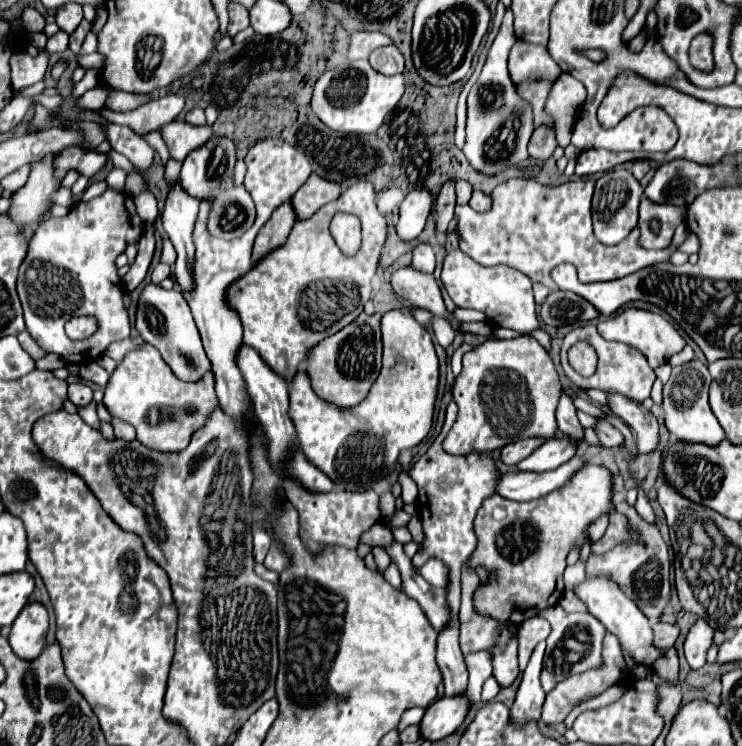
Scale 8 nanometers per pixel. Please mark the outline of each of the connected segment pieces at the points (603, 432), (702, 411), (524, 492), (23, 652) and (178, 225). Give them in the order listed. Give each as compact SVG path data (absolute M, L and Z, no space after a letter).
M604 420L598 422L596 434L598 434L602 446L606 446L606 448L620 448L624 444L624 436L612 424L608 424Z
M700 360L686 362L682 366L672 368L670 380L664 384L664 412L666 412L666 428L672 436L676 436L678 442L688 442L688 444L706 444L706 446L718 446L726 434L716 420L714 412L710 410L708 404L708 386L712 378Z
M576 456L570 462L556 468L554 472L542 472L542 474L508 472L498 478L496 494L500 494L502 498L508 498L508 500L514 500L514 502L530 502L530 500L546 496L546 494L554 492L556 488L560 488L562 484L566 484L566 480L570 480L570 476L582 466L584 466L582 458Z
M28 604L18 620L12 624L8 634L8 642L22 660L34 660L46 648L46 632L48 632L48 612L42 604Z
M174 184L168 192L166 206L162 212L162 226L172 240L176 248L176 264L174 264L174 276L182 292L192 292L192 262L194 262L194 242L192 232L198 216L198 200L182 192L180 184Z

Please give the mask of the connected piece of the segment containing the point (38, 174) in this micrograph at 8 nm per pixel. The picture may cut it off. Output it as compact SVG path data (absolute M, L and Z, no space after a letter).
M46 156L46 160L34 162L30 180L24 188L14 192L12 208L8 214L16 224L36 224L46 216L50 196L60 188L60 182L50 176L50 160L54 160L54 156Z

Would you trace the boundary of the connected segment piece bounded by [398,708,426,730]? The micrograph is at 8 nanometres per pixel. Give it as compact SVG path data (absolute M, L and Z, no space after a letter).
M412 708L412 710L406 710L406 712L404 712L404 716L402 716L402 720L400 720L398 730L404 730L408 724L418 724L418 722L422 720L424 712L426 712L424 708Z

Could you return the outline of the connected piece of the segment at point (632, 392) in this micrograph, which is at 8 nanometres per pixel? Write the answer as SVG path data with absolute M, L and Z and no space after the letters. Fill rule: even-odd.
M586 324L586 326L578 326L574 328L572 332L566 334L564 342L562 342L562 352L560 352L560 360L562 360L562 368L566 372L566 376L582 390L588 390L588 388L598 388L598 390L604 390L604 392L614 392L614 394L622 394L624 398L630 398L634 402L644 402L648 396L650 396L650 388L656 380L656 374L654 370L650 370L648 362L646 362L646 356L642 352L638 352L636 348L628 346L628 344L622 344L622 342L610 342L610 340L604 340L598 330L596 330L596 324ZM580 340L586 340L590 342L596 352L598 352L598 364L596 372L590 376L590 378L584 378L580 376L570 364L568 364L568 350L572 344L580 342Z

